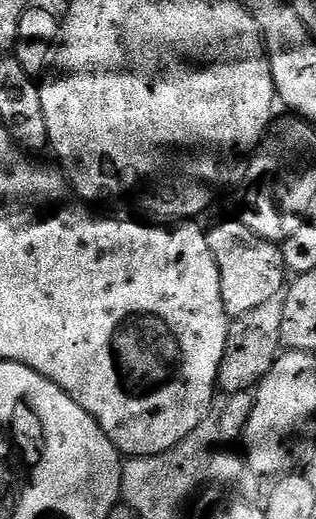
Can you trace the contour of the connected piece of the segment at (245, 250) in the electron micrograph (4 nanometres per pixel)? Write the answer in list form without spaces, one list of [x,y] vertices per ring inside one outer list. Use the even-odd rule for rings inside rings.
[[[237,219],[230,220],[217,222],[212,229],[206,230],[206,235],[208,251],[219,276],[223,309],[232,318],[237,318],[245,311],[253,311],[253,307],[261,307],[261,303],[276,300],[285,285],[285,266],[283,250],[276,242],[259,237]]]

